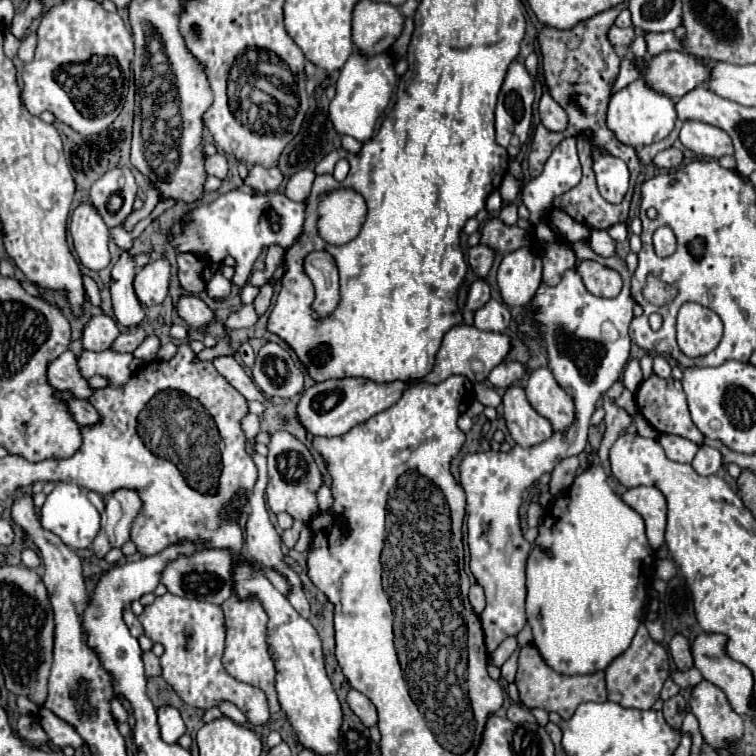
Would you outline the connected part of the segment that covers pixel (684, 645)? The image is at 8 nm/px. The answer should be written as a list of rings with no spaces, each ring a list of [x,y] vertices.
[[[676,634],[670,642],[670,656],[674,660],[676,670],[690,670],[692,664],[692,654],[690,654],[690,644],[682,634]]]

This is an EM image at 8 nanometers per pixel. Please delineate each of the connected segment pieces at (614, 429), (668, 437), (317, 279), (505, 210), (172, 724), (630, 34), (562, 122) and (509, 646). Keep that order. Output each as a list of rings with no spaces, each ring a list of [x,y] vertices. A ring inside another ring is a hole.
[[[603,395],[603,409],[606,412],[606,418],[604,418],[604,424],[606,424],[606,434],[604,434],[604,440],[602,440],[602,446],[598,450],[598,458],[602,462],[602,468],[610,474],[610,460],[608,460],[608,450],[612,448],[612,444],[616,442],[616,438],[634,422],[636,414],[630,414],[626,412],[624,408],[616,406],[612,400],[607,398],[607,395]]]
[[[660,434],[658,442],[662,444],[666,456],[674,462],[682,462],[682,464],[690,464],[698,452],[698,444],[682,438],[682,436],[674,436],[674,434]]]
[[[310,252],[304,262],[304,272],[314,282],[316,288],[316,304],[314,316],[328,316],[338,306],[338,268],[336,260],[328,252]]]
[[[504,204],[500,210],[500,220],[504,224],[516,224],[518,222],[518,206],[516,204]]]
[[[160,706],[158,708],[158,726],[160,726],[162,740],[166,744],[176,744],[178,738],[182,734],[186,734],[186,724],[180,716],[180,710],[172,708],[172,706]]]
[[[612,26],[608,30],[608,40],[612,46],[622,46],[622,48],[628,48],[630,42],[634,38],[634,28],[618,28],[618,26]]]
[[[542,82],[542,98],[540,98],[540,120],[552,132],[562,132],[566,128],[566,112],[552,100],[548,94],[546,82]]]
[[[511,636],[506,638],[494,652],[490,653],[490,661],[494,666],[501,668],[504,662],[513,654],[515,646],[511,638],[517,637]]]

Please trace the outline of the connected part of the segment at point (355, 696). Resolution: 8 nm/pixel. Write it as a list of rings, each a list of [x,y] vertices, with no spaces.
[[[350,690],[348,696],[346,696],[346,702],[348,702],[350,710],[362,720],[364,726],[374,726],[376,724],[376,708],[362,692]]]

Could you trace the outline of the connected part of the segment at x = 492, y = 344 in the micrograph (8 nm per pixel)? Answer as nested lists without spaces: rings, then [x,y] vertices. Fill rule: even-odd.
[[[454,326],[442,340],[442,346],[440,346],[440,352],[436,356],[436,364],[434,364],[434,370],[426,376],[426,382],[442,382],[446,380],[448,376],[454,376],[454,374],[460,374],[460,376],[466,376],[470,378],[472,382],[484,382],[490,374],[490,370],[494,366],[498,366],[500,362],[506,360],[508,352],[512,350],[512,338],[506,336],[506,334],[496,334],[496,332],[482,332],[474,326]],[[472,360],[480,360],[484,364],[484,370],[474,374],[470,370],[470,364]]]

